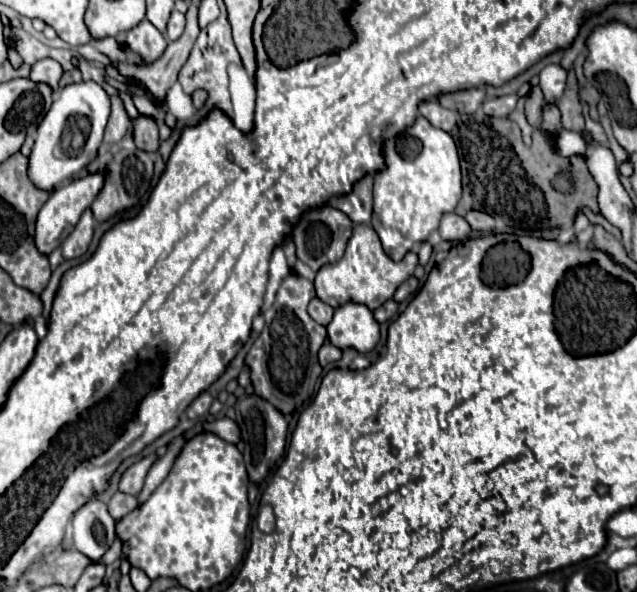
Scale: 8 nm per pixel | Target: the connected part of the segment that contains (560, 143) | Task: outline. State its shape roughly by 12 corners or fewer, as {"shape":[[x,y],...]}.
{"shape":[[563,130],[556,141],[562,156],[584,155],[580,134]]}

